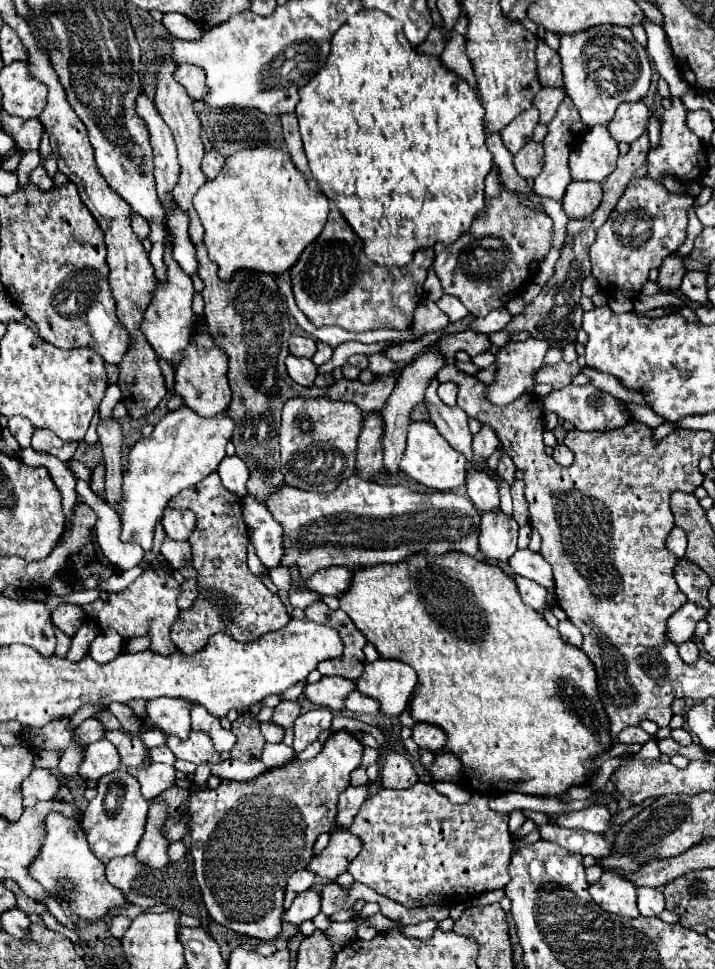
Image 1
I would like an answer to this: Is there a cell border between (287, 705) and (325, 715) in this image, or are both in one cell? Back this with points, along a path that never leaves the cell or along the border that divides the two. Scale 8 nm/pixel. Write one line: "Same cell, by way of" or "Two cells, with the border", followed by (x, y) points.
Two cells, with the border (291, 746), (293, 744), (294, 739), (293, 725), (294, 722), (298, 719), (298, 716), (300, 716), (301, 714)

